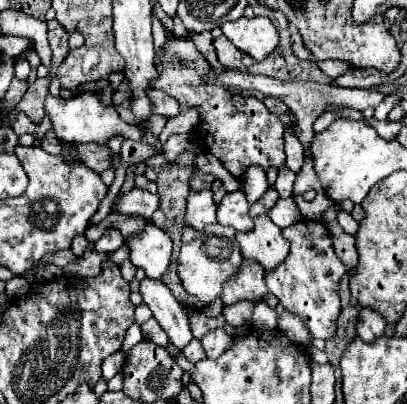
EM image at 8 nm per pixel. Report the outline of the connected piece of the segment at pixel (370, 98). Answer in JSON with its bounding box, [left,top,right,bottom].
[212,71,384,153]

